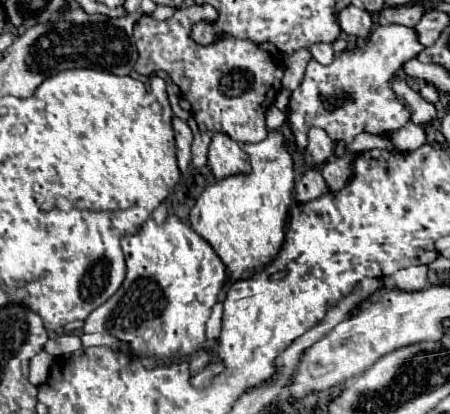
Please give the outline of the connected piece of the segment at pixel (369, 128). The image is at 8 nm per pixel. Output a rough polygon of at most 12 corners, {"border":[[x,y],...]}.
{"border":[[409,26],[373,30],[363,48],[293,90],[299,150],[311,126],[351,144],[389,136],[411,112],[389,80],[425,46]]}

